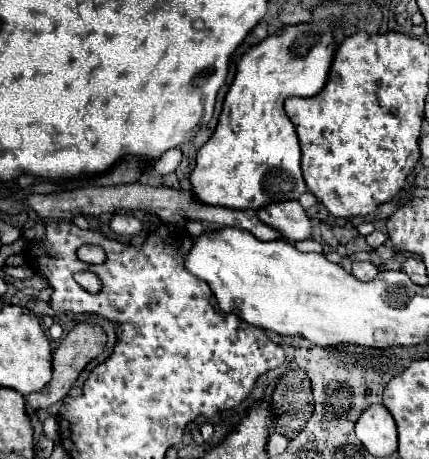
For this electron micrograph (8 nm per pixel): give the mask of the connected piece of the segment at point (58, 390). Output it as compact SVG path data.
M79 324L79 326L75 326L75 328L61 340L61 344L53 350L53 378L51 378L51 382L49 382L43 390L39 390L37 394L25 396L27 406L29 406L31 410L45 410L45 408L53 406L55 402L63 400L63 398L69 394L69 390L71 390L71 386L75 384L75 380L77 380L77 376L81 374L81 370L83 370L95 356L99 356L99 354L103 352L105 342L107 342L107 338L105 338L105 334L103 334L103 330L101 330L99 326L91 326L91 324Z

